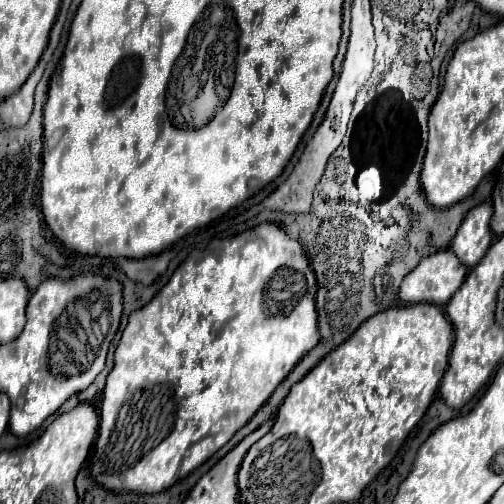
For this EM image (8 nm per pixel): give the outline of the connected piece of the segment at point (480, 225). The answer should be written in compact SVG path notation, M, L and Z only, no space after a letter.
M489 204L475 206L465 216L461 228L457 230L457 236L451 242L451 250L467 268L473 268L493 242L493 232L489 228L491 216L493 208Z

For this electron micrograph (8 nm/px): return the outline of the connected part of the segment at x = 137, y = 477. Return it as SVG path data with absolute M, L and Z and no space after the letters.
M261 224L253 230L247 230L243 238L239 236L231 242L221 242L221 252L217 254L217 240L213 240L203 252L197 256L189 256L171 276L171 280L153 296L151 302L147 302L143 308L135 310L129 316L129 324L123 332L123 338L115 350L115 366L107 376L107 386L103 390L103 402L101 402L101 420L99 420L99 432L95 440L95 452L89 460L91 478L105 486L107 490L115 492L137 492L137 494L155 494L163 492L169 486L173 486L177 480L191 474L197 466L201 466L209 454L221 446L225 446L231 436L243 428L253 414L263 406L263 402L273 394L277 384L291 372L291 368L319 342L319 330L317 330L317 312L315 312L315 294L317 294L317 282L313 268L301 248L301 244L293 238L289 238L279 226L275 224Z

